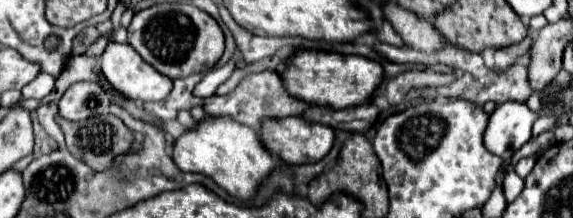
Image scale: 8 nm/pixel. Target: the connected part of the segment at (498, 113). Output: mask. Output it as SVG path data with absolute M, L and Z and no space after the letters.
M502 103L490 115L484 145L508 161L528 139L532 137L532 125L540 115L554 115L553 111L543 108L540 113L528 109L526 103Z

